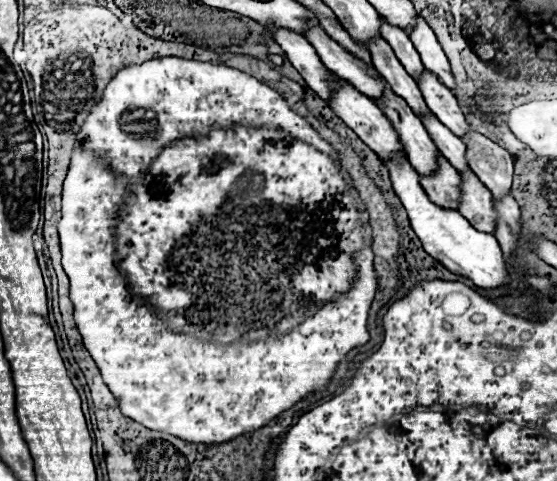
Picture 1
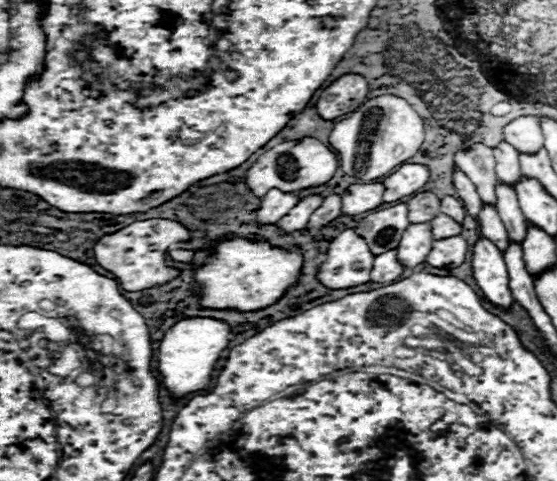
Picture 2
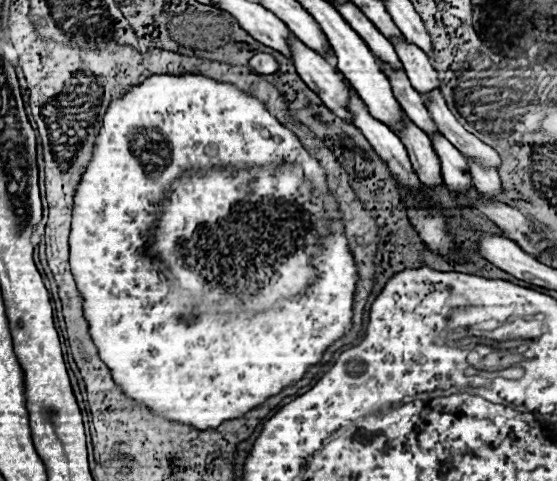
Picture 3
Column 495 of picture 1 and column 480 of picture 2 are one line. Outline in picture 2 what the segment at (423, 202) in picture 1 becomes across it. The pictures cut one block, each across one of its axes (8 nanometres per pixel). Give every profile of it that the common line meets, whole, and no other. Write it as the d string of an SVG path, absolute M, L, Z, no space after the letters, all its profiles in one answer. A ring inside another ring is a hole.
M484 236L478 238L472 248L472 272L476 284L490 302L502 308L508 308L512 304L508 270L502 260L502 252Z

